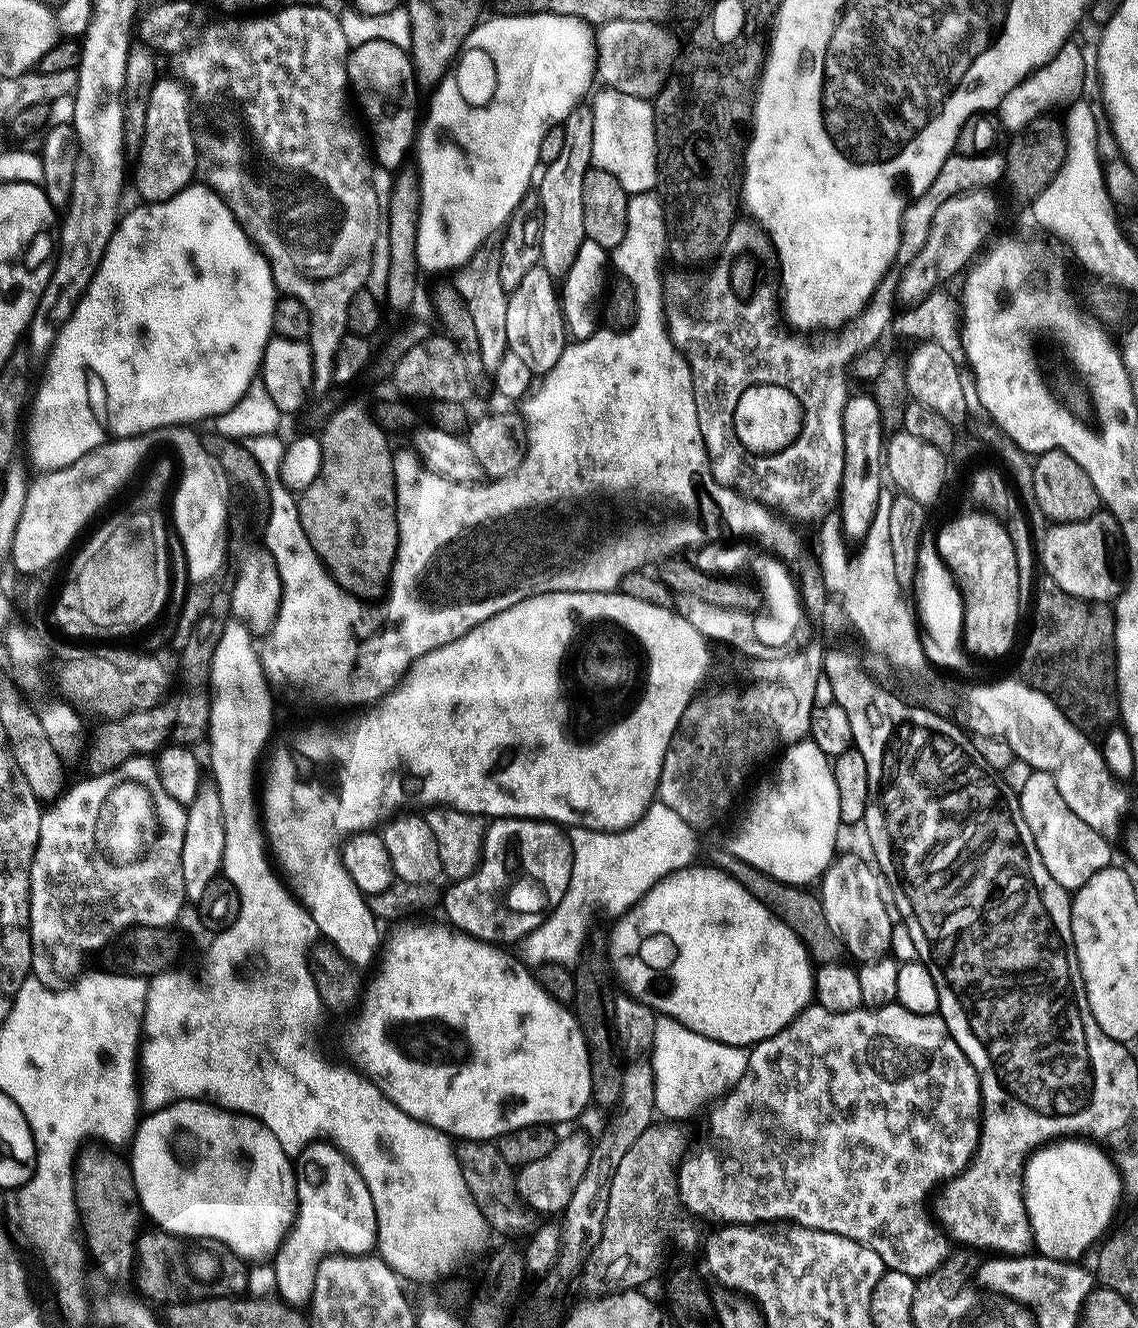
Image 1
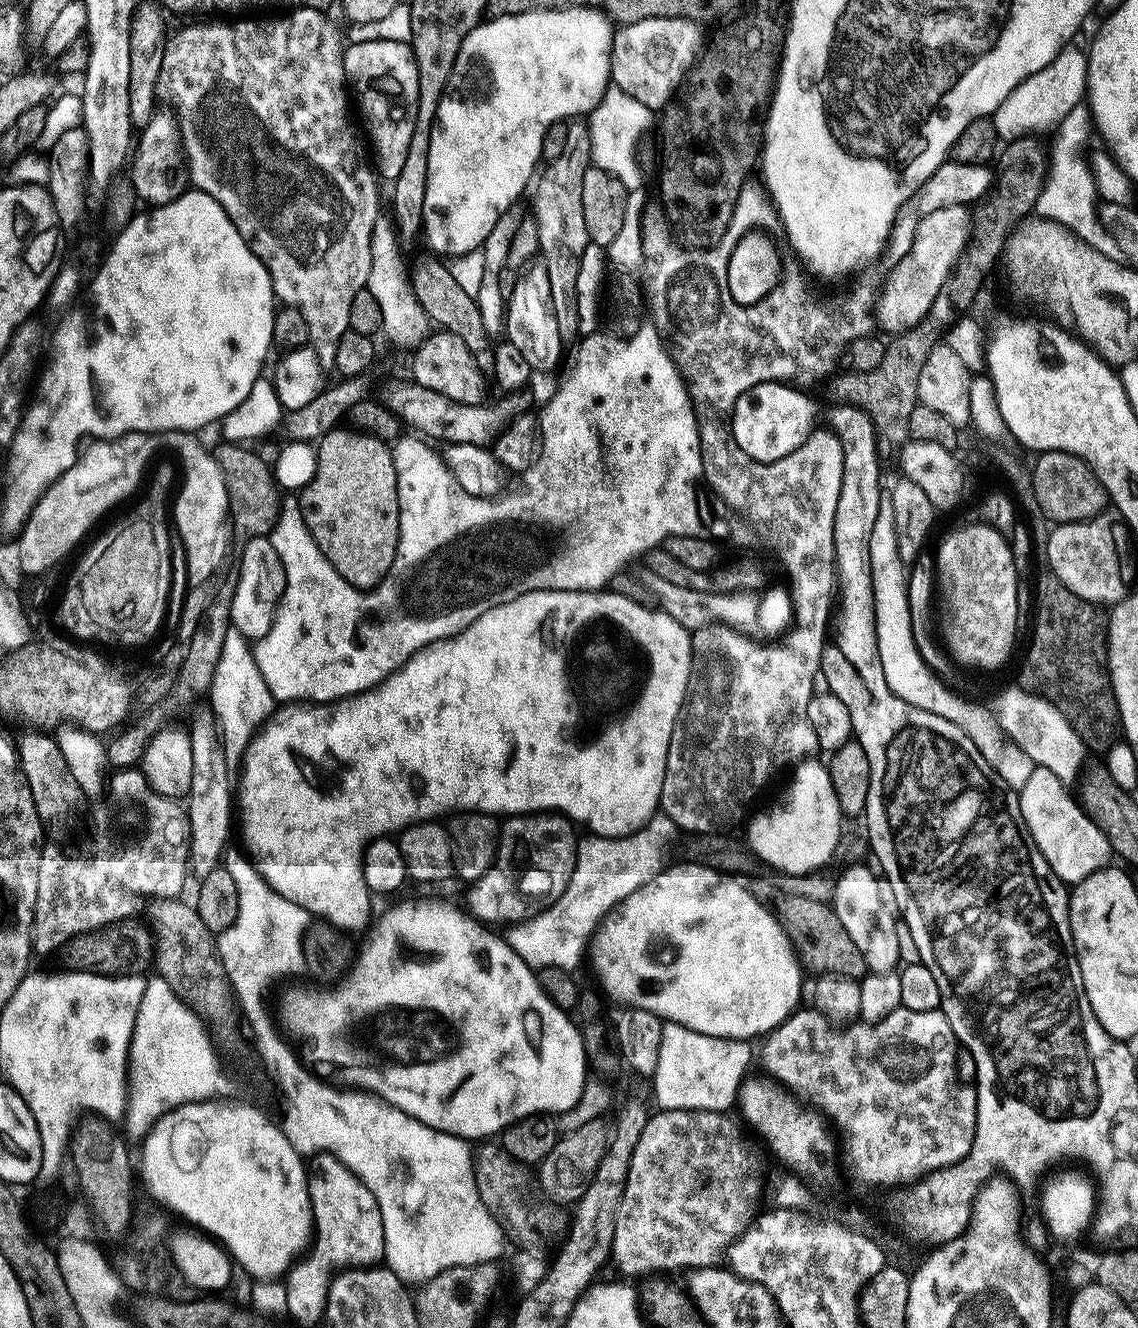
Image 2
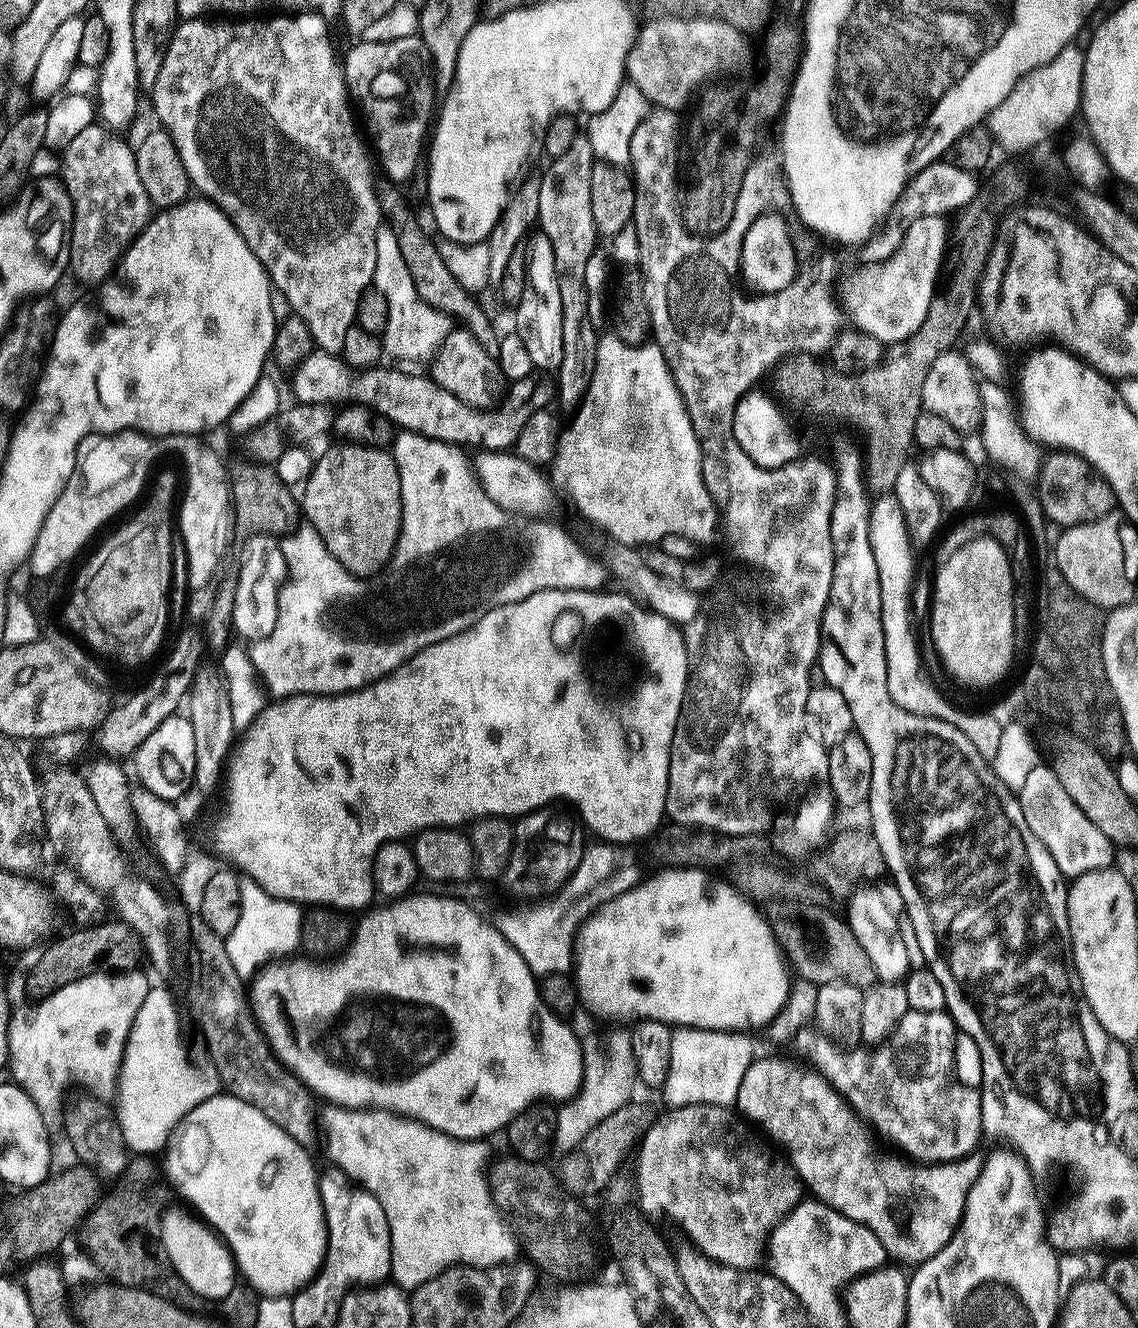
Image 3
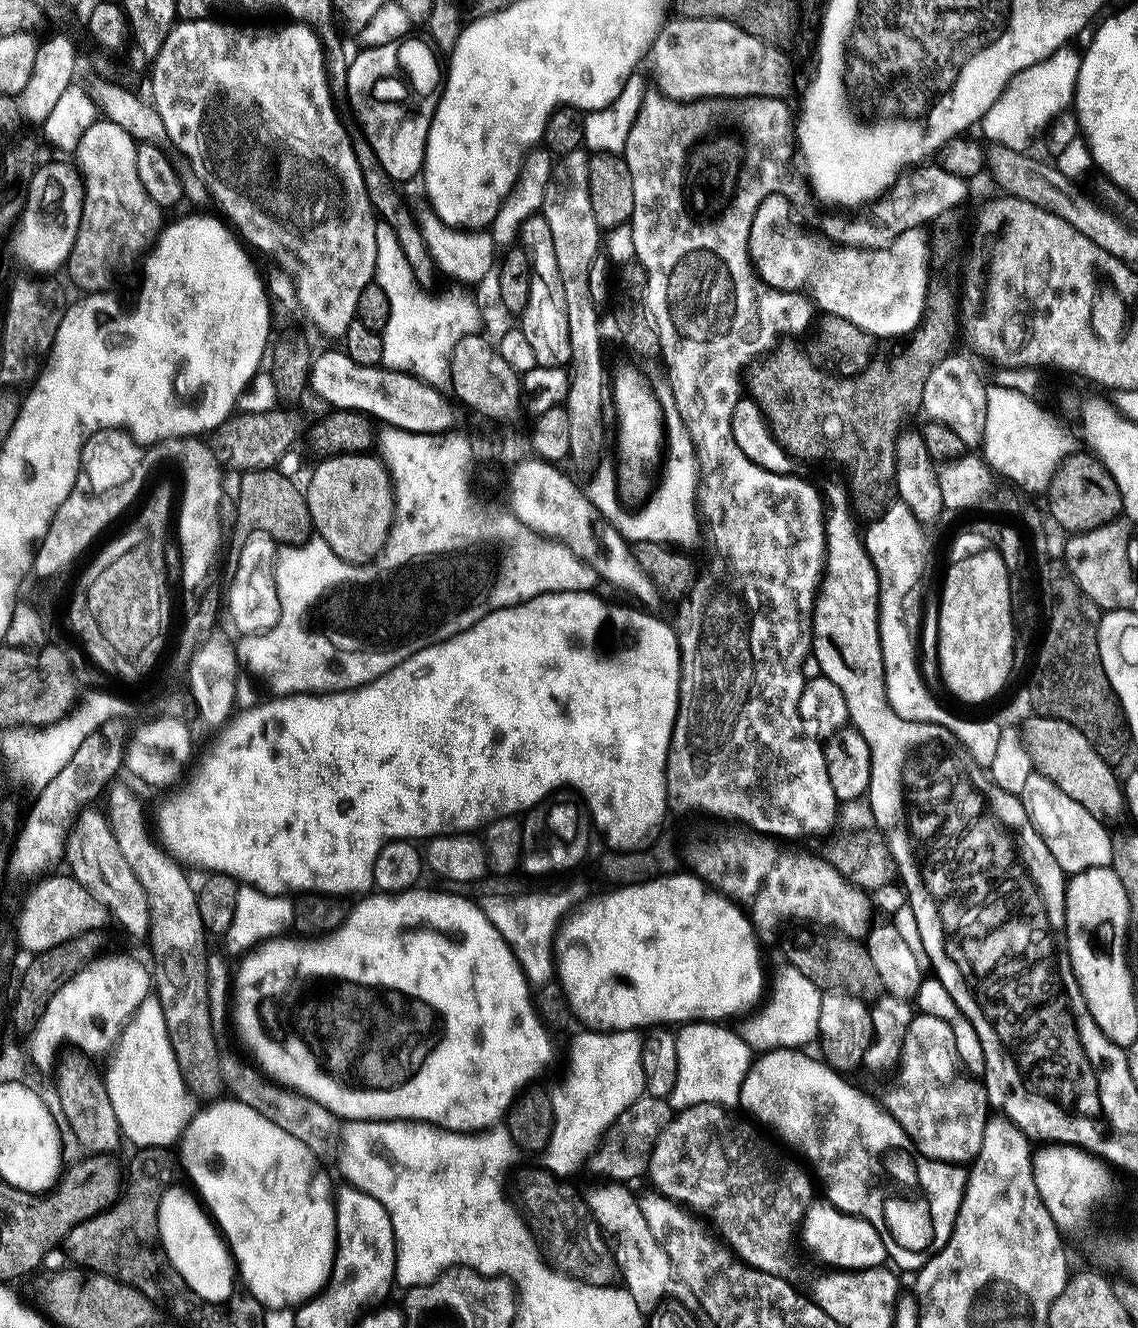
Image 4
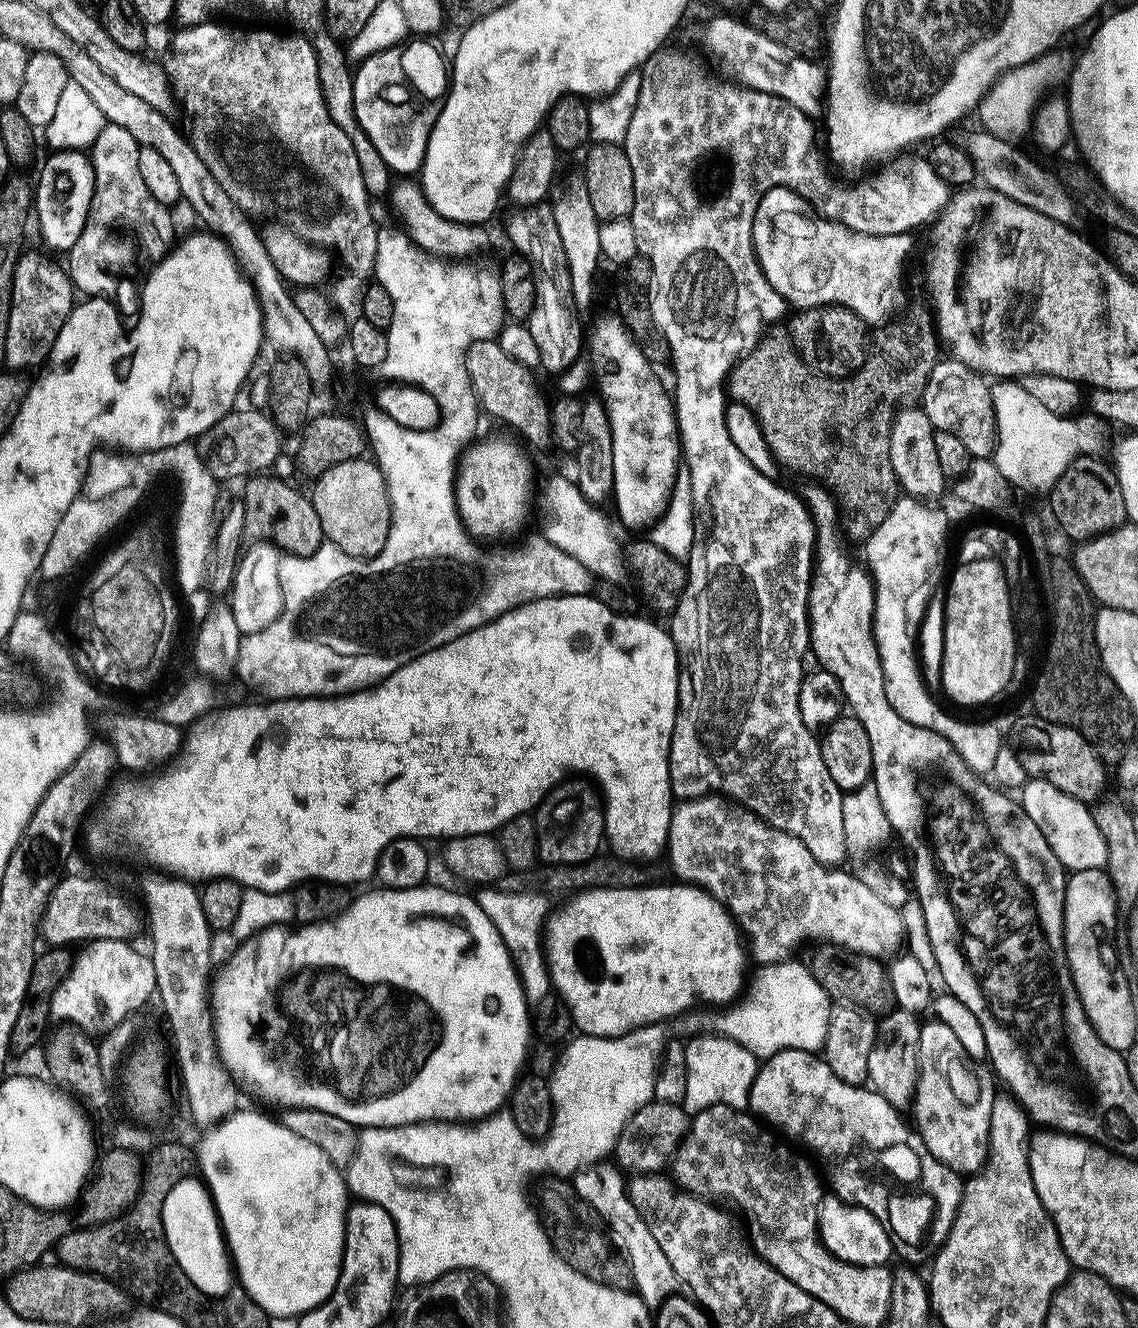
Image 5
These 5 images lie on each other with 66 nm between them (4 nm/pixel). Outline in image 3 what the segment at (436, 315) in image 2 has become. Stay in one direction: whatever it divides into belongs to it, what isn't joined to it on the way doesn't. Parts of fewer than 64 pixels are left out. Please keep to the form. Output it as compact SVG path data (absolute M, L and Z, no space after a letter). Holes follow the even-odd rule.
M383 187L379 189L378 195L383 219L387 221L398 238L398 250L402 250L402 258L406 262L406 270L410 270L410 278L414 282L414 290L418 290L418 298L435 308L437 312L444 312L445 315L457 321L460 319L464 323L461 325L472 335L478 346L485 348L488 355L495 358L500 345L498 332L492 329L487 314L480 309L480 304L476 301L479 299L473 293L467 292L458 283L458 278L454 278L454 274L450 274L450 269L442 258L437 241L432 241L424 233L423 226L416 221L411 208L405 204L403 196Z

